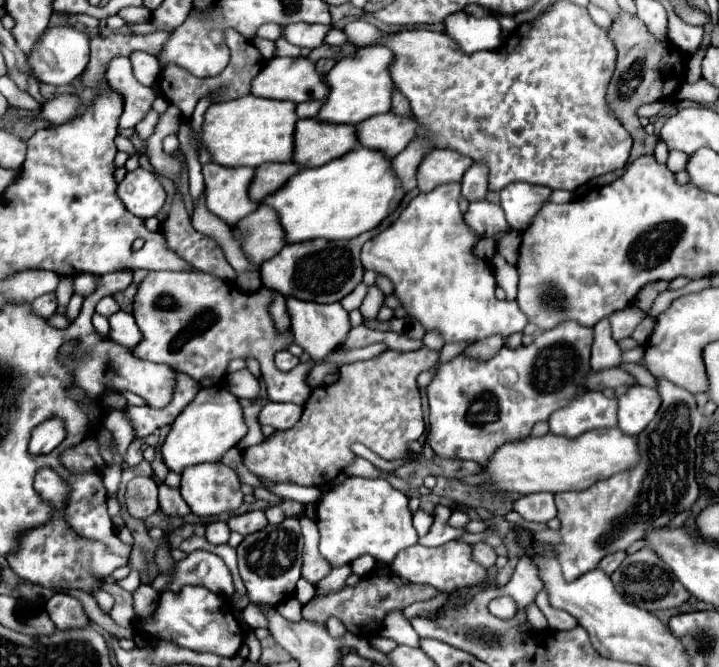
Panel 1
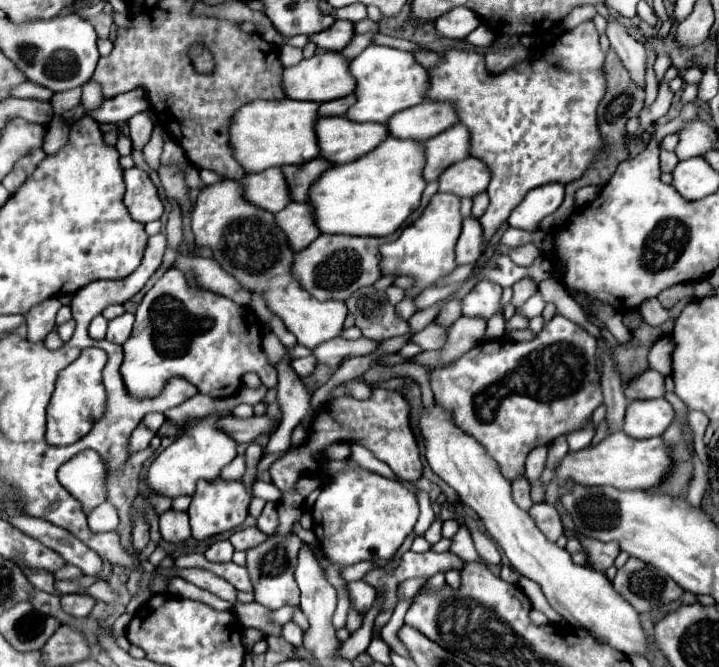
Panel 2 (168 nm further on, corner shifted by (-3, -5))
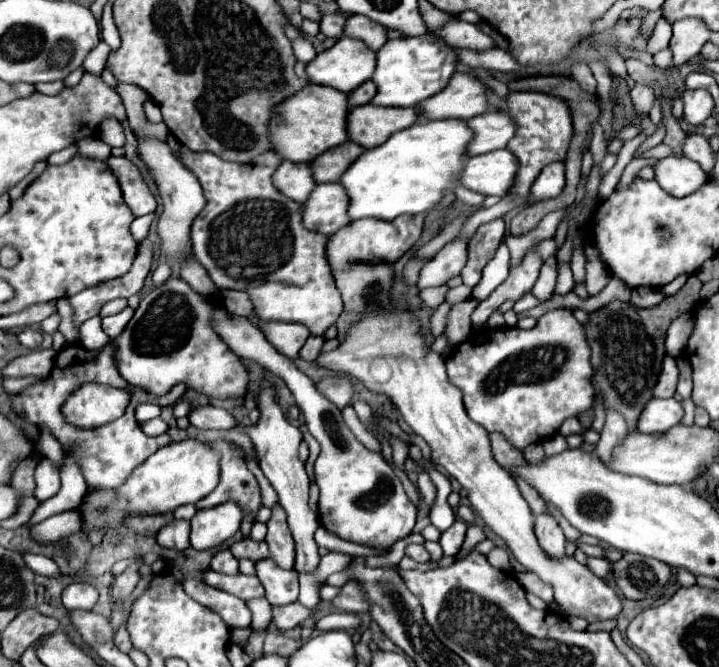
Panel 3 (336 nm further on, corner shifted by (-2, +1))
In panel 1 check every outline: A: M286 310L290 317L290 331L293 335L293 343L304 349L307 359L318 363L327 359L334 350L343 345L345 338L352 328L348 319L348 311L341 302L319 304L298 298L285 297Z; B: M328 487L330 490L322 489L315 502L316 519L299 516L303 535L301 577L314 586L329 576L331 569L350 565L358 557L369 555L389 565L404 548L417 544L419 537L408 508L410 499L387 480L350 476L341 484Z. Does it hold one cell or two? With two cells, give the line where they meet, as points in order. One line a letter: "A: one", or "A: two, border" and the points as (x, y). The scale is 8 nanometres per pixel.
A: one
B: two, border (315, 520), (319, 535), (318, 550), (331, 568)

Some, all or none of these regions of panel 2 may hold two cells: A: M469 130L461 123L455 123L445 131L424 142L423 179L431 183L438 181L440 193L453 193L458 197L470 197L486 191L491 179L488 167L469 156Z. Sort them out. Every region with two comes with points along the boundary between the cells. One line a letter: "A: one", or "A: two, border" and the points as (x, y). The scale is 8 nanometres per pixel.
A: two, border (468, 156), (451, 164), (437, 178), (438, 180)

